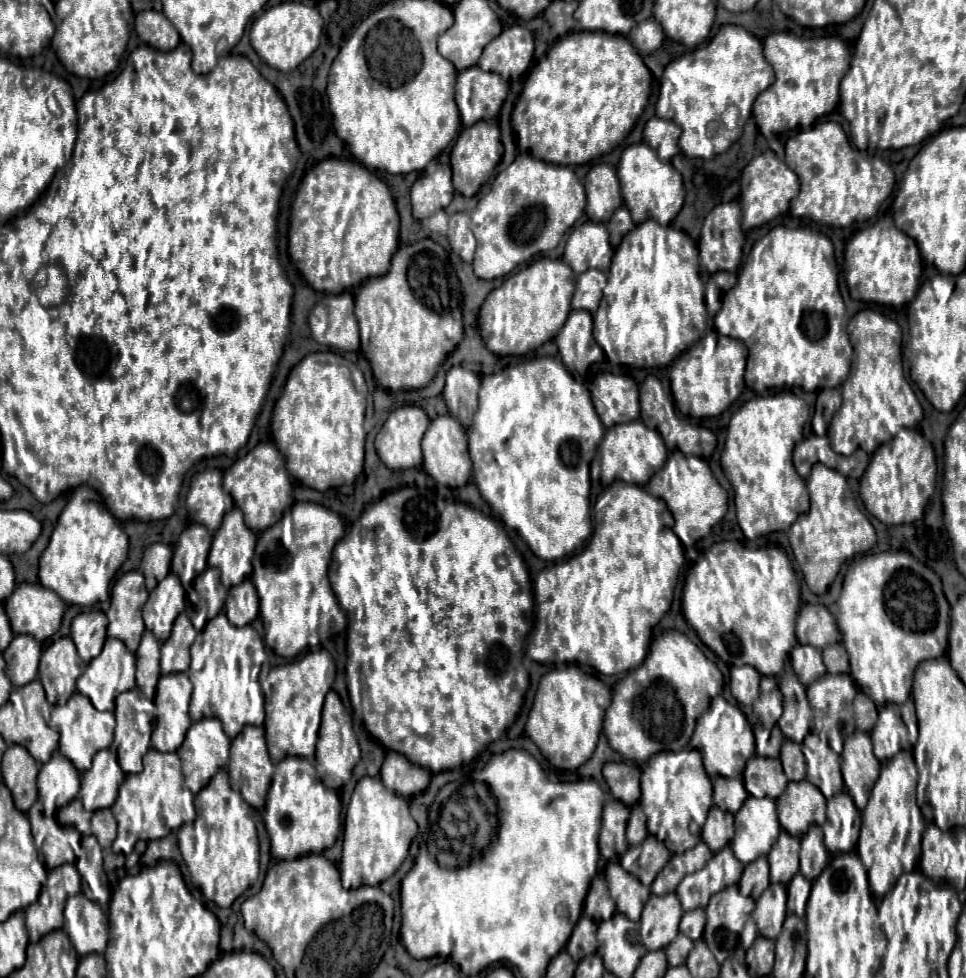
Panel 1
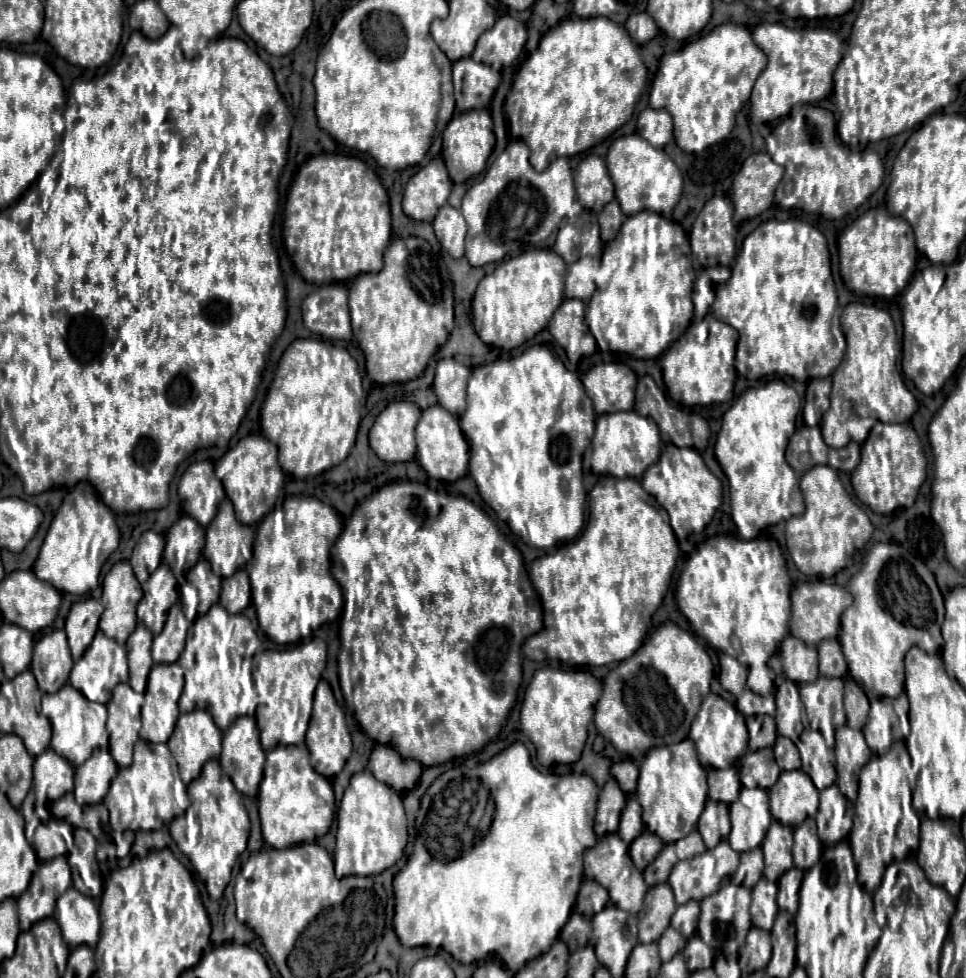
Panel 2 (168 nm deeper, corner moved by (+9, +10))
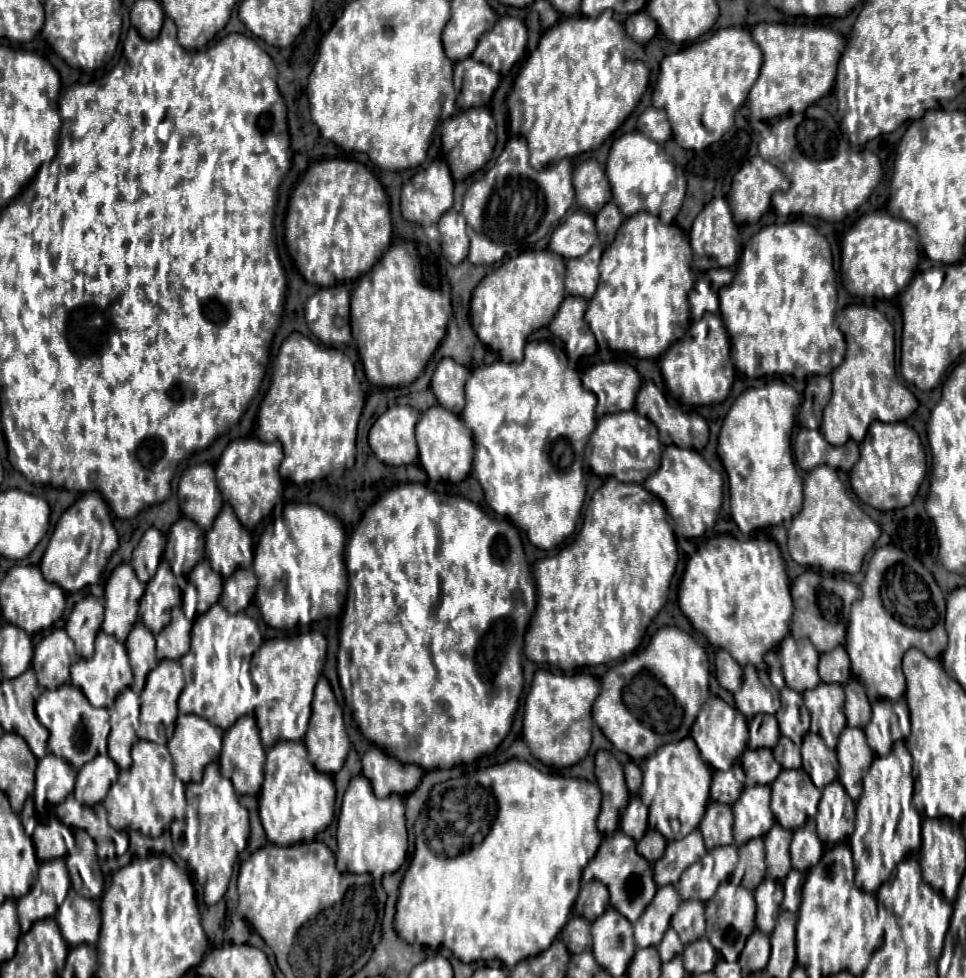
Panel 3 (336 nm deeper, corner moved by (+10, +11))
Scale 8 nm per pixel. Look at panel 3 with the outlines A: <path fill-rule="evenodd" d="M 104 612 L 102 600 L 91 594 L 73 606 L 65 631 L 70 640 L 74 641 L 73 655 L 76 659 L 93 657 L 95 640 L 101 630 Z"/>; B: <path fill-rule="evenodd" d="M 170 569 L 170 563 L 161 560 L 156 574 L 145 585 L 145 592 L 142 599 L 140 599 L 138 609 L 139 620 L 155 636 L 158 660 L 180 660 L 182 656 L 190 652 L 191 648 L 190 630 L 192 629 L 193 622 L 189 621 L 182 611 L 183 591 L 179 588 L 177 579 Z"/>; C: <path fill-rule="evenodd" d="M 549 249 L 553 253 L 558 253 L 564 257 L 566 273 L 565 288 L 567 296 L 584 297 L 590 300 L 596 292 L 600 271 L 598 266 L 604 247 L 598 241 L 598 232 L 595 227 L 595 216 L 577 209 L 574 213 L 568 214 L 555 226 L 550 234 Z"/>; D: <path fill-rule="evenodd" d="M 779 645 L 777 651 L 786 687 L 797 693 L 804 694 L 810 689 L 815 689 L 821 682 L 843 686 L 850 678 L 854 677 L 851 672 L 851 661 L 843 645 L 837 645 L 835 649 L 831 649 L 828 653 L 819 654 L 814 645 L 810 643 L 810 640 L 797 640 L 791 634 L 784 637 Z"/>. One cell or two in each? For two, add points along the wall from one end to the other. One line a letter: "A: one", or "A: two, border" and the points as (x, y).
A: one
B: two, border (180, 606), (176, 605), (170, 611), (169, 622), (155, 636)
C: two, border (597, 240), (580, 256), (565, 260)
D: two, border (820, 654), (817, 670), (821, 681)

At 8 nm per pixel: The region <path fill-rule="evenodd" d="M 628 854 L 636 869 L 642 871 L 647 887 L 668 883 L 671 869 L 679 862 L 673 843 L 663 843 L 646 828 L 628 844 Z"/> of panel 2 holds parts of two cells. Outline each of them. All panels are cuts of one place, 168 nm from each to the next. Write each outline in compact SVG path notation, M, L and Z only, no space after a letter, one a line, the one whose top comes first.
M645 828L638 838L628 844L628 854L636 869L645 871L645 867L655 860L664 845L662 838Z
M673 843L665 844L655 860L645 867L645 871L642 871L647 887L668 883L671 869L676 867L677 862L679 858L675 854L675 846Z

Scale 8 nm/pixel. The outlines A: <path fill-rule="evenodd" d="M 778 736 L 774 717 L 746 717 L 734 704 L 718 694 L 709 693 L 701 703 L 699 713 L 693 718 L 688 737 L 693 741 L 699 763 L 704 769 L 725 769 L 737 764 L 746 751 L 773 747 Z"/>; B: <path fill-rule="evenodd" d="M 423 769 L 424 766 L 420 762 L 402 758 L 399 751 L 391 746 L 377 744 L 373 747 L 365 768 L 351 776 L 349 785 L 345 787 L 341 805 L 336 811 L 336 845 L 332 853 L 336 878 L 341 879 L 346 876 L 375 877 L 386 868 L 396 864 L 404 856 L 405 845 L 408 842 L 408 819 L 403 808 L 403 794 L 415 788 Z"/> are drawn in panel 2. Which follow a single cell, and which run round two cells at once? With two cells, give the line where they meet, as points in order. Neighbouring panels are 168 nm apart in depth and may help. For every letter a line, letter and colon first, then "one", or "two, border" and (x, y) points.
A: two, border (746, 717), (747, 734), (748, 750)
B: two, border (365, 768), (384, 784), (402, 794)

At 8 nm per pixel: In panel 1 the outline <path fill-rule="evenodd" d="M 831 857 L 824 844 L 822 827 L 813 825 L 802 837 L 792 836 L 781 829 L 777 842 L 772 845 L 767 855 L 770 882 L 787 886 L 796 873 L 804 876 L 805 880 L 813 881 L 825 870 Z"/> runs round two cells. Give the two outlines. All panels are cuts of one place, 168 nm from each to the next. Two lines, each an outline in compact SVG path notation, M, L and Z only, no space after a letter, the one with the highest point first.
M813 825L801 837L799 874L805 880L813 881L825 870L831 857L824 844L822 827Z
M781 829L777 842L767 855L771 883L787 886L792 877L799 873L801 837L792 836Z

